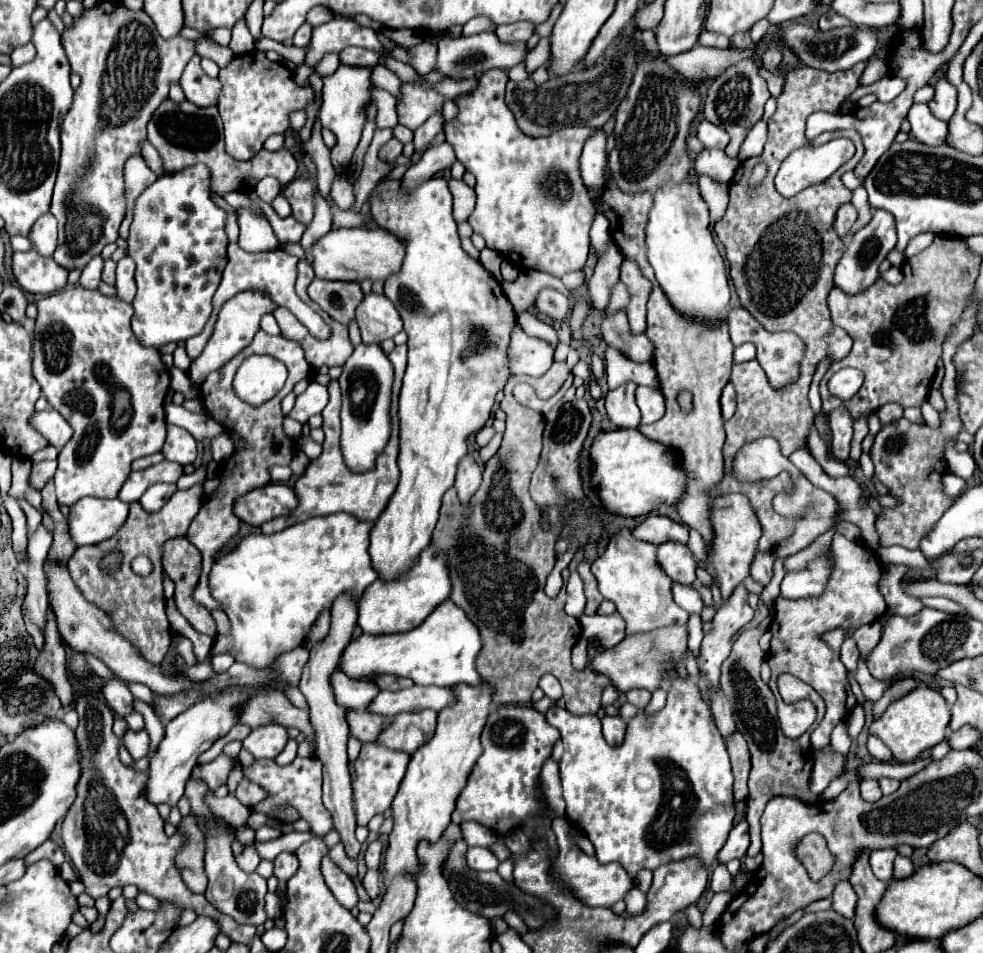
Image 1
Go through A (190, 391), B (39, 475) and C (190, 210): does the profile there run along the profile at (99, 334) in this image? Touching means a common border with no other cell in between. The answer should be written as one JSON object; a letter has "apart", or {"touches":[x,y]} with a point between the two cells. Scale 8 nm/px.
{"A":{"touches":[170,379]},"B":{"touches":[56,468]},"C":{"touches":[134,333]}}

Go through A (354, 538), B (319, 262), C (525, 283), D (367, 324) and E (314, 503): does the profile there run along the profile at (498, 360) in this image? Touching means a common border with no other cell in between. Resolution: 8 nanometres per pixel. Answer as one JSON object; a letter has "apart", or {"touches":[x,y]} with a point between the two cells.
{"A":{"touches":[369,554]},"B":{"touches":[397,239]},"C":{"touches":[508,300]},"D":{"touches":[395,307]},"E":{"touches":[399,435]}}

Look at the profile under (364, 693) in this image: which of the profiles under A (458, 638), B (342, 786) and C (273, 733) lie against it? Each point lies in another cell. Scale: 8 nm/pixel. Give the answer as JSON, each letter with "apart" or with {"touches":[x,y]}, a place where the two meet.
{"A":{"touches":[352,678]},"B":{"touches":[333,692]},"C":"apart"}

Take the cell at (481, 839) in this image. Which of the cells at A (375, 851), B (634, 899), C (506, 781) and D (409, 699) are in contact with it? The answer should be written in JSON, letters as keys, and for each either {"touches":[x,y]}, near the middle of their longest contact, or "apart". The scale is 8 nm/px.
{"A":"apart","B":"apart","C":{"touches":[482,825]},"D":"apart"}

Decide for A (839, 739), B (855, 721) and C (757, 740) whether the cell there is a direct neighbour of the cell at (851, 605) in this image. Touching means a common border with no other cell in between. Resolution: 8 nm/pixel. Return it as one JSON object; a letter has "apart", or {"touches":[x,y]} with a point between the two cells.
{"A":{"touches":[832,731]},"B":{"touches":[850,711]},"C":{"touches":[814,690]}}

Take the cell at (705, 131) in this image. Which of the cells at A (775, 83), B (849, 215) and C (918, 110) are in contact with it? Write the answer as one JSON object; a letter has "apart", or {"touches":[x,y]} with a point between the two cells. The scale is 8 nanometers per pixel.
{"A":"apart","B":"apart","C":"apart"}

